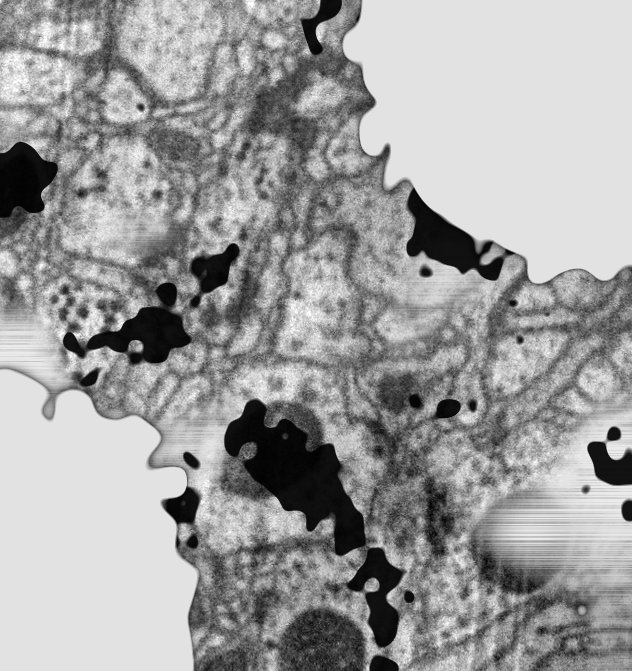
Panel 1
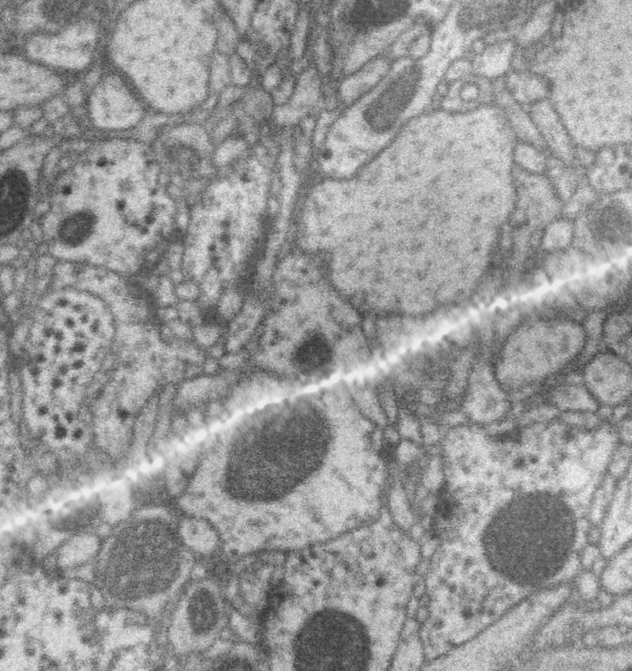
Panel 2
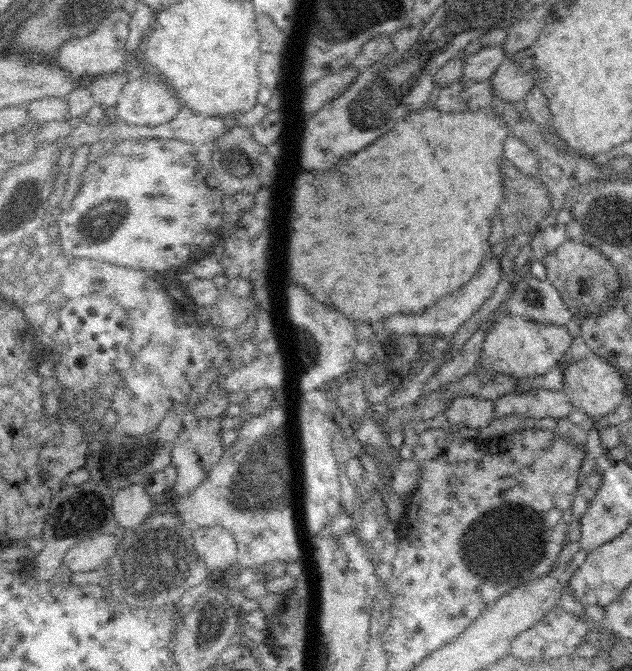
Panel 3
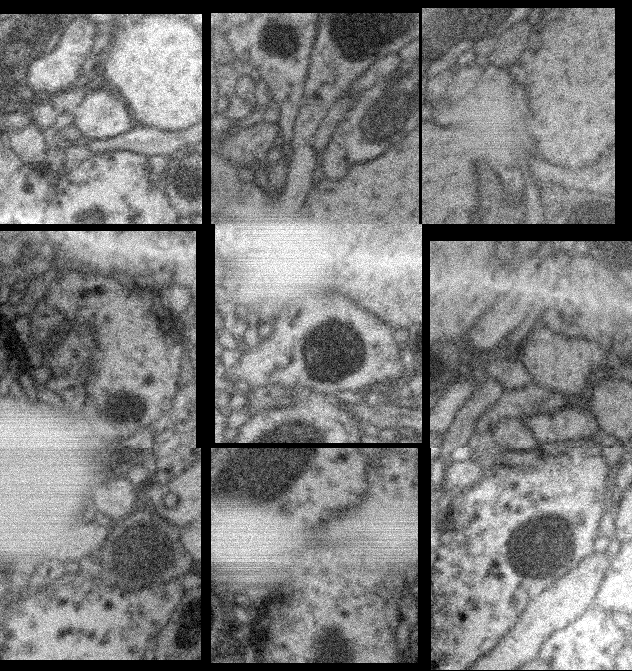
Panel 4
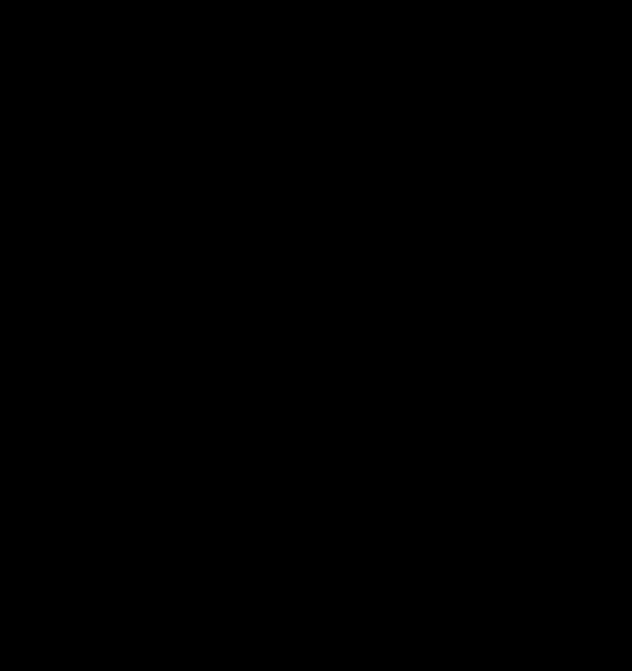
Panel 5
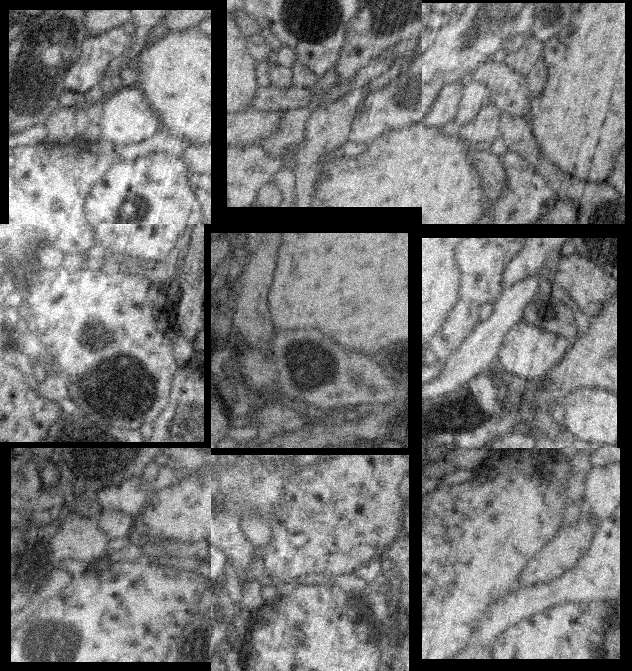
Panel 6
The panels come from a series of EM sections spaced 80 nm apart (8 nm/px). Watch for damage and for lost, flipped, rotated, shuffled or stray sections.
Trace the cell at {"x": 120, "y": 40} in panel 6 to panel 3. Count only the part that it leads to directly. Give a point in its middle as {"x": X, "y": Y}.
{"x": 101, "y": 53}

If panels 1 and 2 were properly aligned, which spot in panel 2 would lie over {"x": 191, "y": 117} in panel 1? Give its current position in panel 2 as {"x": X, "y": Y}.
{"x": 182, "y": 121}

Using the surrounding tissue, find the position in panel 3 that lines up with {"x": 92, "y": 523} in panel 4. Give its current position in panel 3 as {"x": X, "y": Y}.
{"x": 110, "y": 533}

